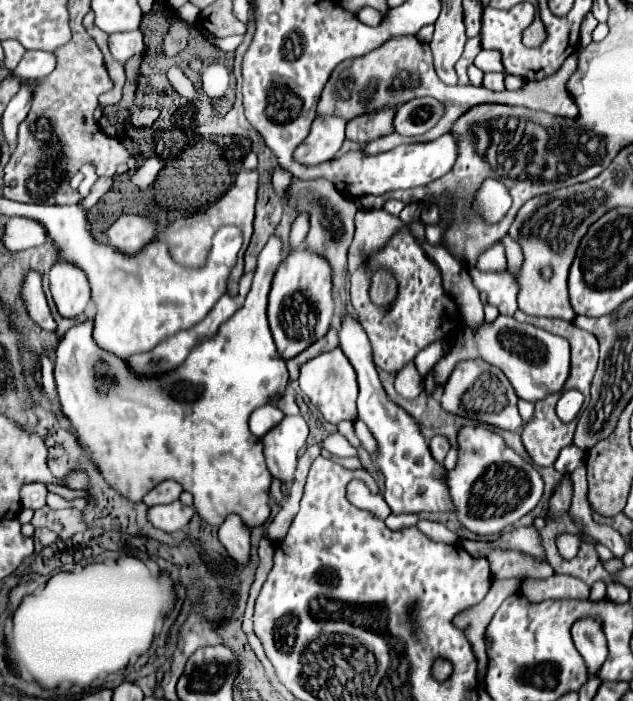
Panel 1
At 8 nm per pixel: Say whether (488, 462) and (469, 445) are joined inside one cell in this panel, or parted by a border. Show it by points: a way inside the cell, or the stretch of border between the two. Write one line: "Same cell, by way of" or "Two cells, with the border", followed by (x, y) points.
Same cell, by way of (474, 460)

